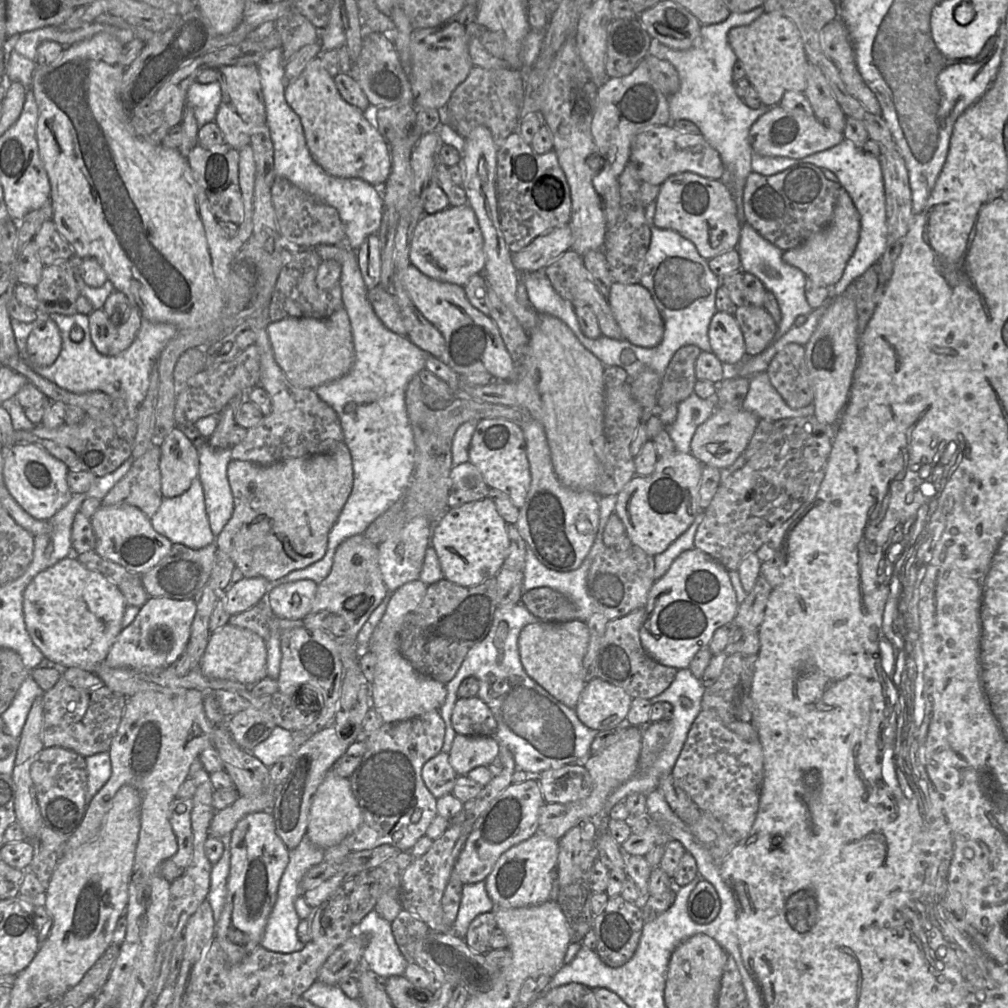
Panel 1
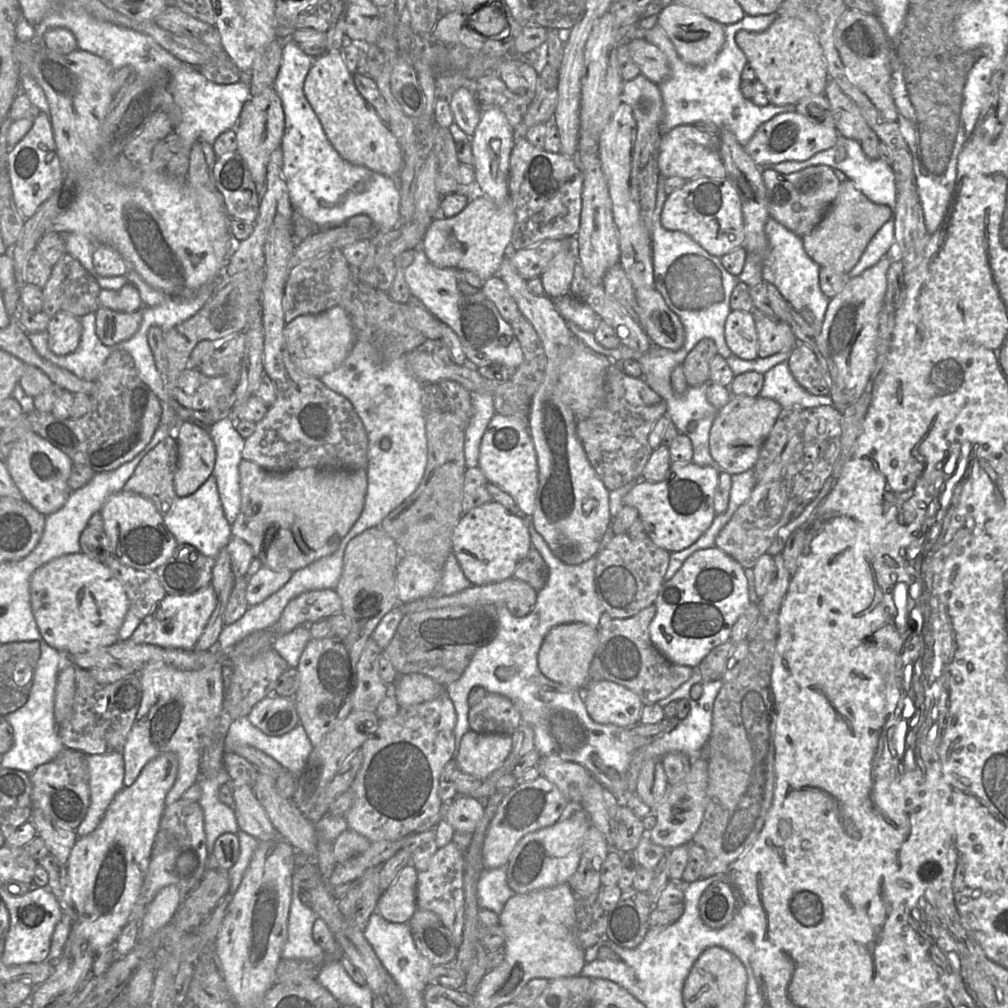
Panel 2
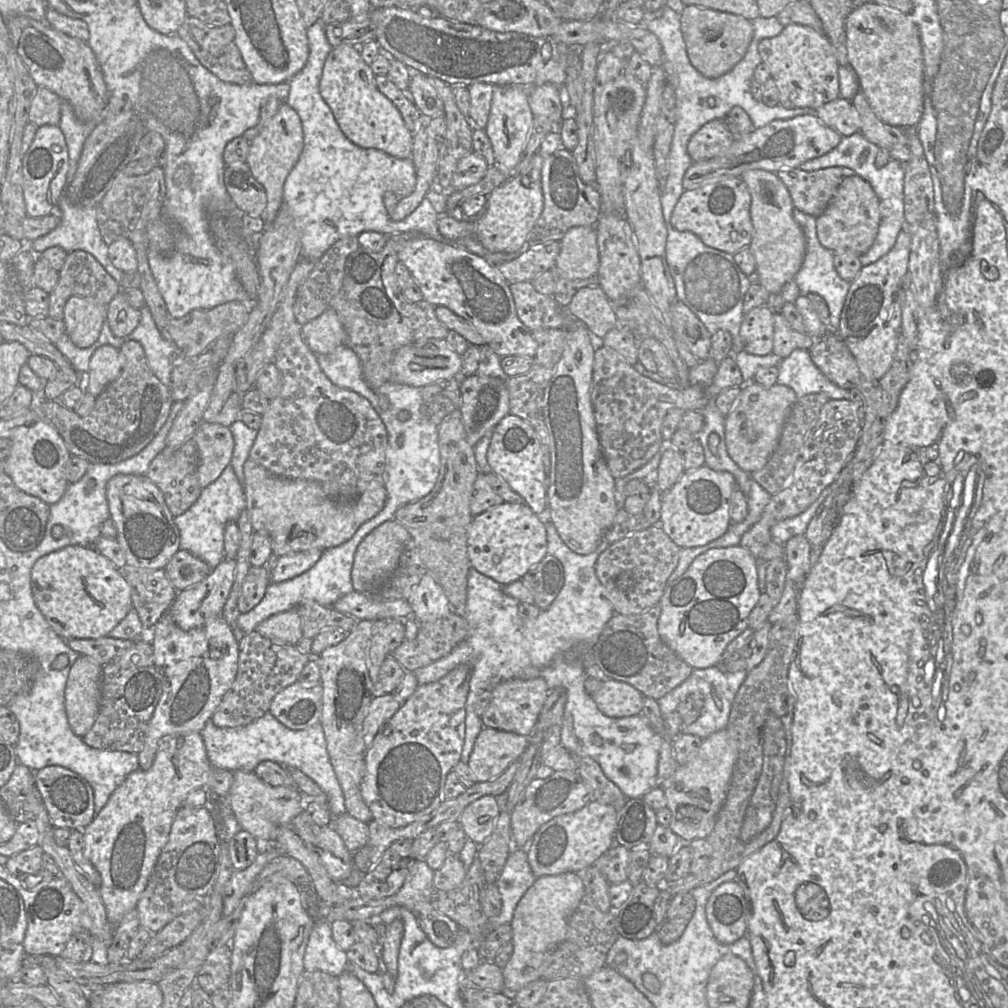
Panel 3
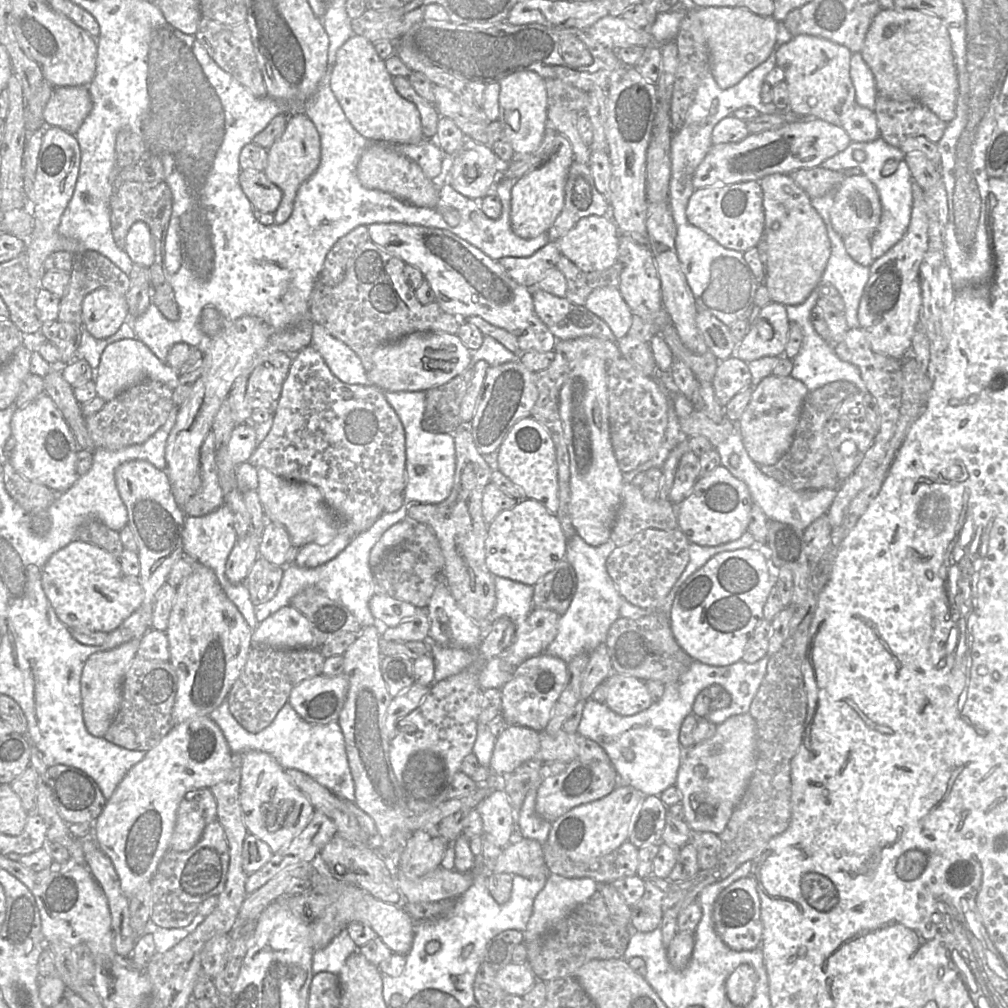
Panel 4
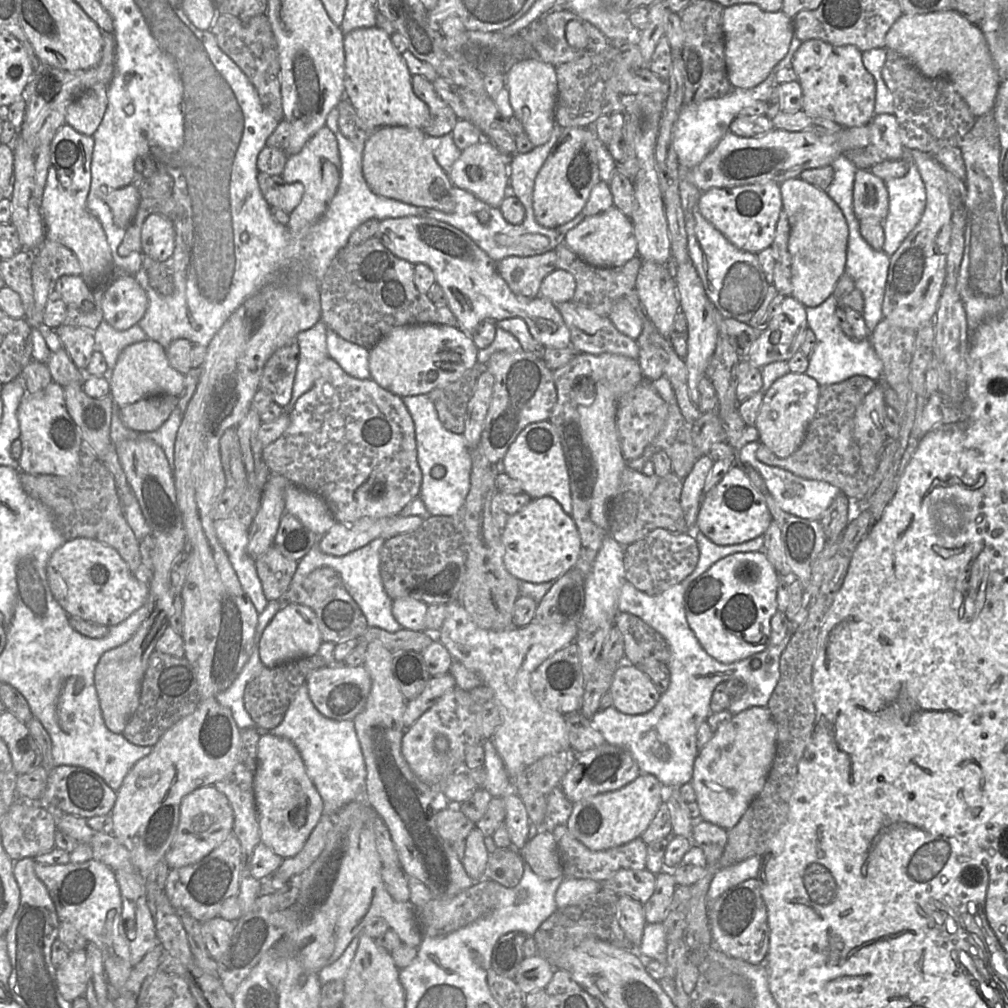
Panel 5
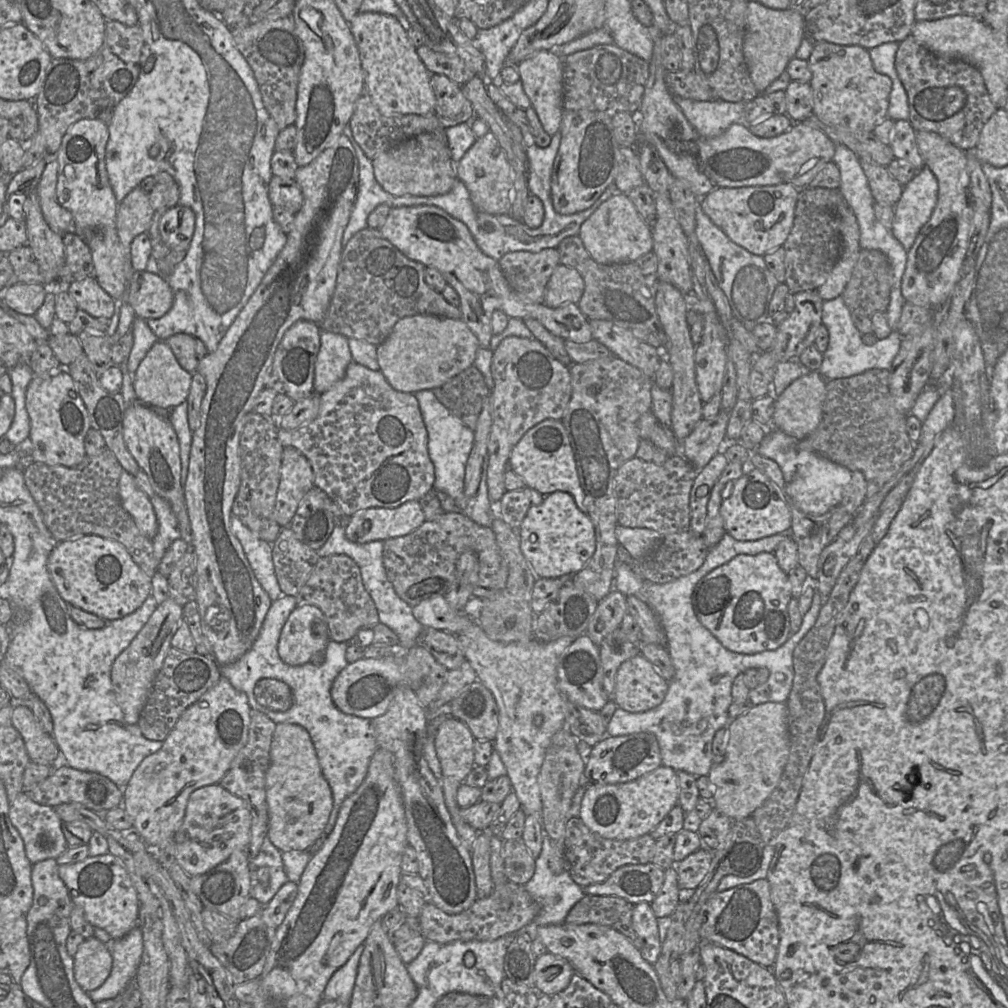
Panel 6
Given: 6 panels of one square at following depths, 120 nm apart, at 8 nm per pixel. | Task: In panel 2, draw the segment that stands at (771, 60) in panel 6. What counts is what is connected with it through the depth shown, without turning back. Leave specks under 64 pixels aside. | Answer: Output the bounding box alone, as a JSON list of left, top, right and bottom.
[658,3,725,66]

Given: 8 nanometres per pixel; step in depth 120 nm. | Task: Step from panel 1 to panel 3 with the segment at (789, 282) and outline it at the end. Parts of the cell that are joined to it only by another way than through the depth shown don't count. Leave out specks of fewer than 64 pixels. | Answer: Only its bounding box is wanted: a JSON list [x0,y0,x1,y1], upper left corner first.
[793,209,850,334]

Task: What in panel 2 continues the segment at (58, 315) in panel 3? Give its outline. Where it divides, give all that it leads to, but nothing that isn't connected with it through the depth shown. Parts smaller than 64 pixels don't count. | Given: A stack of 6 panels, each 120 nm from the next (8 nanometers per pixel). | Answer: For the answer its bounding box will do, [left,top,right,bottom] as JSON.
[42,253,101,318]

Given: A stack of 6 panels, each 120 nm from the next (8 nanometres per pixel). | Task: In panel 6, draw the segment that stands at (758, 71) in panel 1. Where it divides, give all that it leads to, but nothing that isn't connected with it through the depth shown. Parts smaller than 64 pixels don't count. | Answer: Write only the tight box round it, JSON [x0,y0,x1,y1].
[807,42,892,135]

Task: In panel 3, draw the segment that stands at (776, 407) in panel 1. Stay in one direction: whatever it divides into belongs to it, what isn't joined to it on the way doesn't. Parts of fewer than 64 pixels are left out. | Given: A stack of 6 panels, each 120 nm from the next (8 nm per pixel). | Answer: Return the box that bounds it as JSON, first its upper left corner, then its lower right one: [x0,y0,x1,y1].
[776,349,852,400]

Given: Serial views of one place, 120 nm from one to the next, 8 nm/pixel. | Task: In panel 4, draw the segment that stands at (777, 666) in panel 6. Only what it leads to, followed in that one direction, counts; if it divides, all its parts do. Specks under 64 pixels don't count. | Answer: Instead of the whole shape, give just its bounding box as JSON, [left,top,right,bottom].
[545,531,770,796]

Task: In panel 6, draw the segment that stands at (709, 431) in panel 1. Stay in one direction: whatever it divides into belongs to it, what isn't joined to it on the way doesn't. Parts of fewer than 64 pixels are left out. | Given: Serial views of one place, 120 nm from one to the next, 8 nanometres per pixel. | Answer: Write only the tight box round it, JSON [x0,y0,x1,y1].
[772,371,827,441]

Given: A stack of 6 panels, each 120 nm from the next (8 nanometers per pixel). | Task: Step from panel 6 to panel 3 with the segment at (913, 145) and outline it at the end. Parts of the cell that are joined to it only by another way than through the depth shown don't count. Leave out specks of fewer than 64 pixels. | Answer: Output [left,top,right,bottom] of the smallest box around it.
[813,97,860,136]

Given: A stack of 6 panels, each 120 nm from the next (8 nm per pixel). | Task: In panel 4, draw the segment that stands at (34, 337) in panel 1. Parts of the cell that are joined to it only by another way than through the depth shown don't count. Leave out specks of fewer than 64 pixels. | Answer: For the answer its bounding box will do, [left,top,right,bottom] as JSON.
[81,288,128,339]

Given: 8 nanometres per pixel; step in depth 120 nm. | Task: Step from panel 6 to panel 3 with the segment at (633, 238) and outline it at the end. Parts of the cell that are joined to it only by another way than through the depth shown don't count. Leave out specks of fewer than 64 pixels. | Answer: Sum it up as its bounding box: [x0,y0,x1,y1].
[554,226,599,280]

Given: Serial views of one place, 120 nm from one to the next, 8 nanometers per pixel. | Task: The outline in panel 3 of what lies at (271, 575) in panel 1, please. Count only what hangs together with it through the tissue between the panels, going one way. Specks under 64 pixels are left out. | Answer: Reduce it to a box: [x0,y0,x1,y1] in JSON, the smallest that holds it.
[243,458,387,558]

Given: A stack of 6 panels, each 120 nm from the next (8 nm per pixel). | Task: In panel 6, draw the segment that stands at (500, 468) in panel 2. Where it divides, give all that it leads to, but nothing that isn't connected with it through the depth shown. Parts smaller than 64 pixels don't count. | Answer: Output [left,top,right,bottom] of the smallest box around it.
[508,419,587,512]

